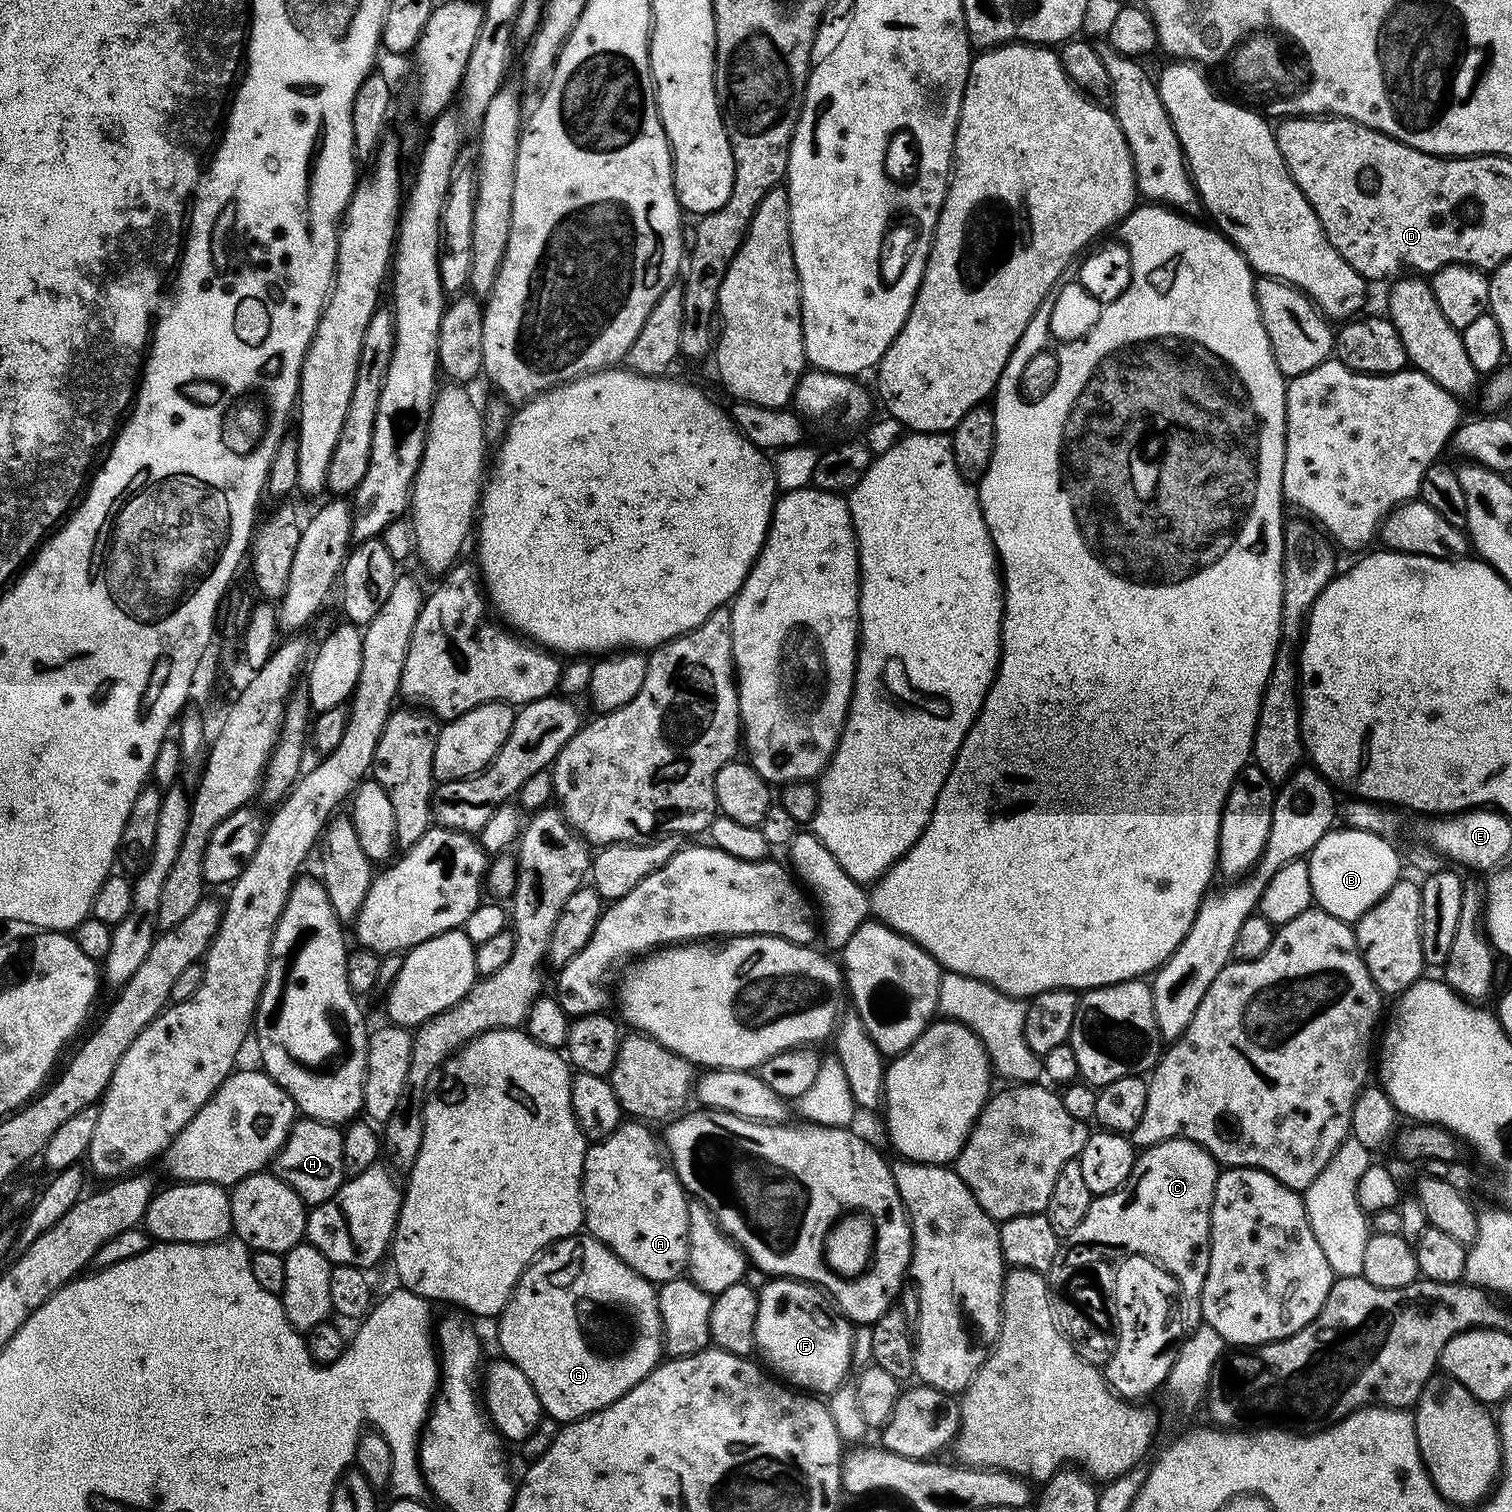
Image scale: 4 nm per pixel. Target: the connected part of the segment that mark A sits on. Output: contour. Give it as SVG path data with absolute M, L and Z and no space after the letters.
M624 1122L620 1127L614 1130L614 1134L610 1134L604 1140L597 1140L587 1145L584 1153L584 1180L580 1184L580 1194L584 1197L584 1222L583 1227L586 1232L606 1244L619 1259L624 1261L631 1269L647 1280L656 1283L664 1283L666 1281L676 1281L685 1275L686 1268L689 1269L688 1261L688 1202L689 1197L686 1195L684 1187L680 1185L680 1180L676 1176L676 1172L672 1169L672 1165L666 1155L665 1149L662 1147L661 1141L651 1132L649 1125L644 1122Z

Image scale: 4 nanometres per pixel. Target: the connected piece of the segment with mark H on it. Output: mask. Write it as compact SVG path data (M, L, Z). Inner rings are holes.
M297 1119L292 1132L280 1147L280 1153L272 1161L270 1168L278 1178L282 1178L301 1197L305 1205L315 1206L326 1203L346 1179L346 1136L339 1127L322 1124L319 1120Z

